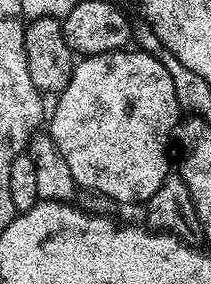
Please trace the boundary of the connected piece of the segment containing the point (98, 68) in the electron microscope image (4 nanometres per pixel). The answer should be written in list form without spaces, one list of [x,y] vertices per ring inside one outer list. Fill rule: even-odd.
[[[122,50],[119,52],[104,52],[98,56],[87,56],[78,59],[73,66],[71,82],[56,97],[57,105],[52,105],[51,115],[47,120],[47,135],[55,142],[59,154],[63,154],[63,162],[67,162],[67,170],[71,170],[71,178],[77,183],[78,189],[90,188],[99,194],[107,194],[107,198],[115,198],[118,205],[123,206],[127,202],[140,204],[147,202],[159,190],[159,186],[165,181],[171,172],[171,160],[169,164],[169,144],[171,148],[171,137],[179,123],[179,105],[176,100],[175,85],[171,75],[167,74],[167,68],[157,61],[151,54],[140,50]]]

